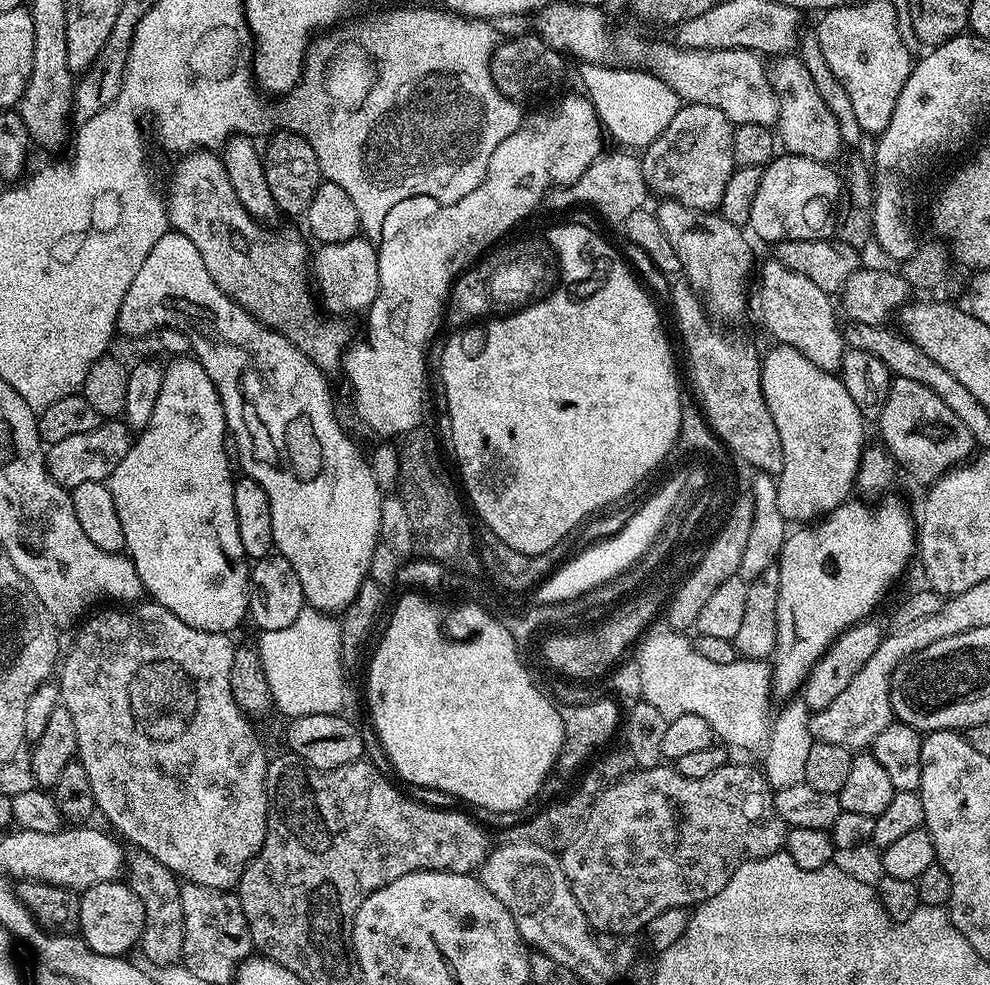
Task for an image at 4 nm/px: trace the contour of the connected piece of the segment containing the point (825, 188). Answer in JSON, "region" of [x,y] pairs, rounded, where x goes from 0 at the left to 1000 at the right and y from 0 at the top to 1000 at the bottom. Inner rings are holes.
{"region":[[[799,156],[785,157],[768,176],[756,222],[761,236],[759,239],[764,239],[768,244],[777,244],[780,250],[794,244],[830,244],[839,241],[849,194],[851,183],[845,172],[843,175],[833,163]]]}

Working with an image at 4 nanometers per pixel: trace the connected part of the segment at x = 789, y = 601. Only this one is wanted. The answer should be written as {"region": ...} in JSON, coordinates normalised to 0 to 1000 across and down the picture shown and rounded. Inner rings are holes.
{"region":[[[865,506],[847,512],[846,515],[837,520],[835,524],[817,531],[815,534],[808,534],[805,540],[797,539],[792,546],[792,553],[788,559],[786,576],[788,579],[788,591],[786,593],[786,652],[784,653],[784,664],[779,671],[780,692],[785,704],[788,703],[792,709],[800,709],[811,699],[812,690],[818,684],[818,680],[834,664],[834,660],[851,645],[859,636],[863,636],[868,629],[878,628],[881,621],[889,613],[889,608],[901,597],[901,592],[912,583],[917,577],[917,572],[922,572],[927,560],[927,536],[923,531],[923,524],[916,520],[905,508],[893,508],[886,516],[880,516],[877,512],[868,512]]]}

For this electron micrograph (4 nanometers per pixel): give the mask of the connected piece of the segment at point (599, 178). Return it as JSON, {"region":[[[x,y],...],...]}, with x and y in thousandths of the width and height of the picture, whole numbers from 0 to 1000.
{"region":[[[634,152],[611,153],[603,162],[592,169],[592,177],[578,187],[559,191],[552,200],[552,207],[558,211],[574,211],[577,207],[599,207],[616,226],[629,228],[640,213],[652,210],[657,196],[646,168],[647,159]]]}

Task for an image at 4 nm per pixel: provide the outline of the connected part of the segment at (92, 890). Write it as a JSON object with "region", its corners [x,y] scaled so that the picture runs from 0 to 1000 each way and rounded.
{"region":[[[112,893],[99,899],[91,899],[80,907],[81,911],[81,946],[84,957],[99,969],[128,972],[132,962],[140,959],[145,947],[145,925],[143,916],[128,896]]]}

